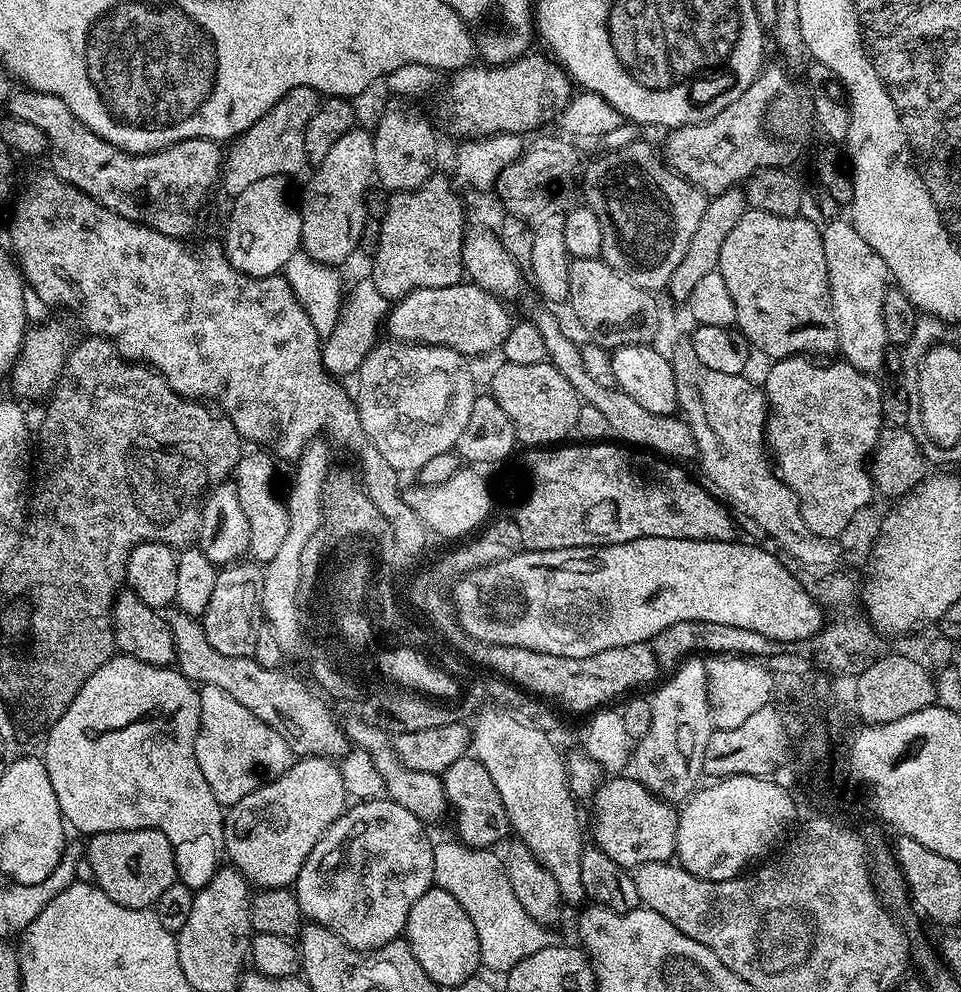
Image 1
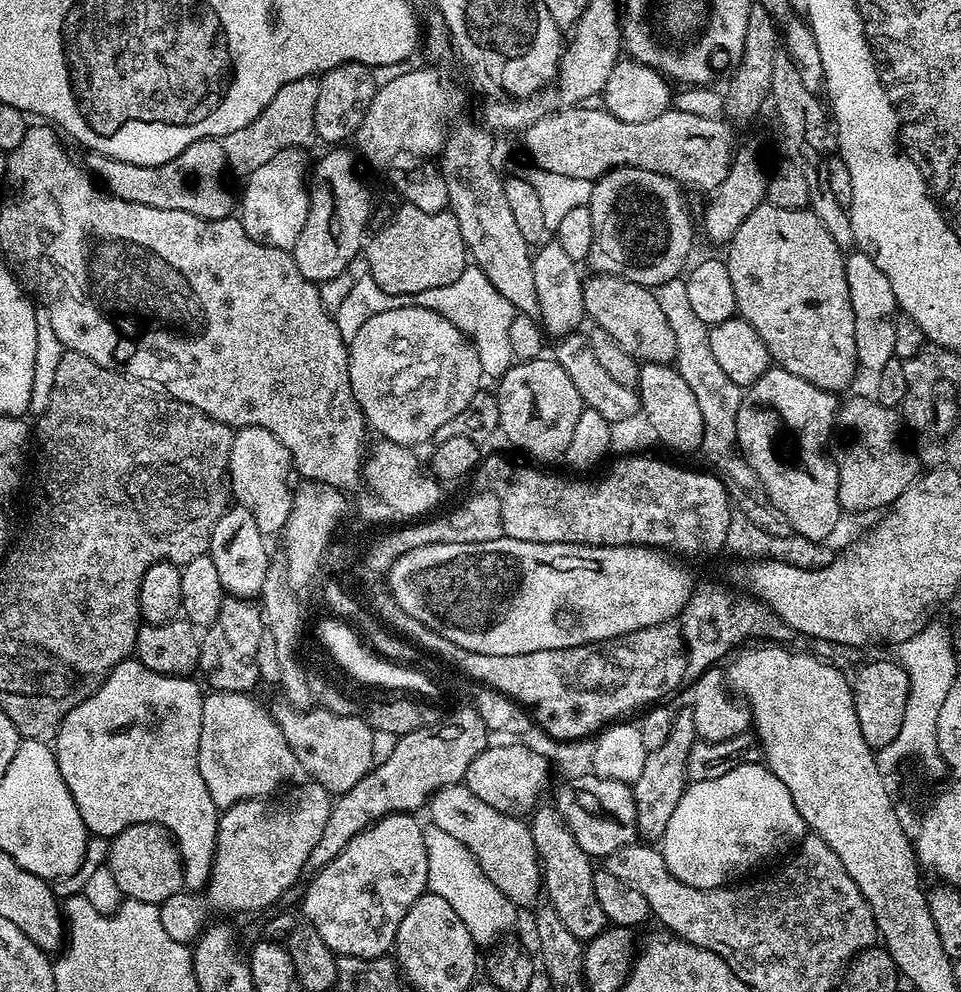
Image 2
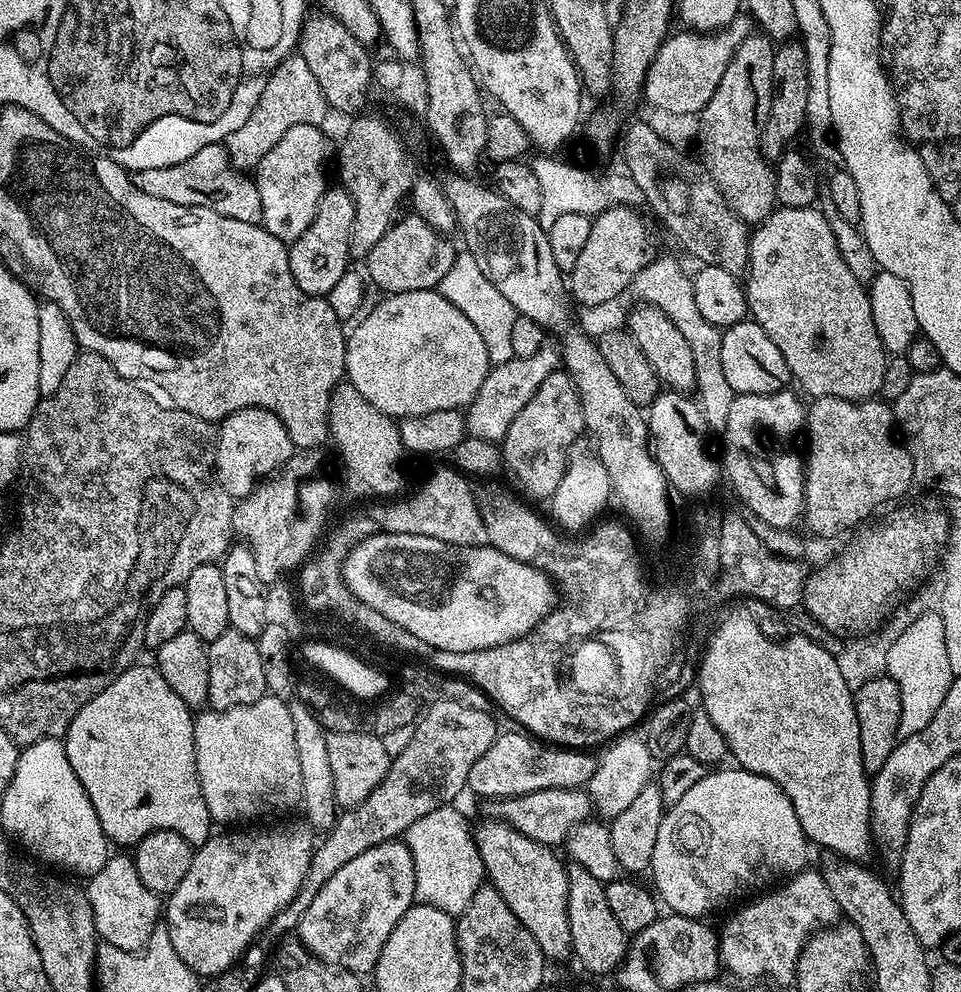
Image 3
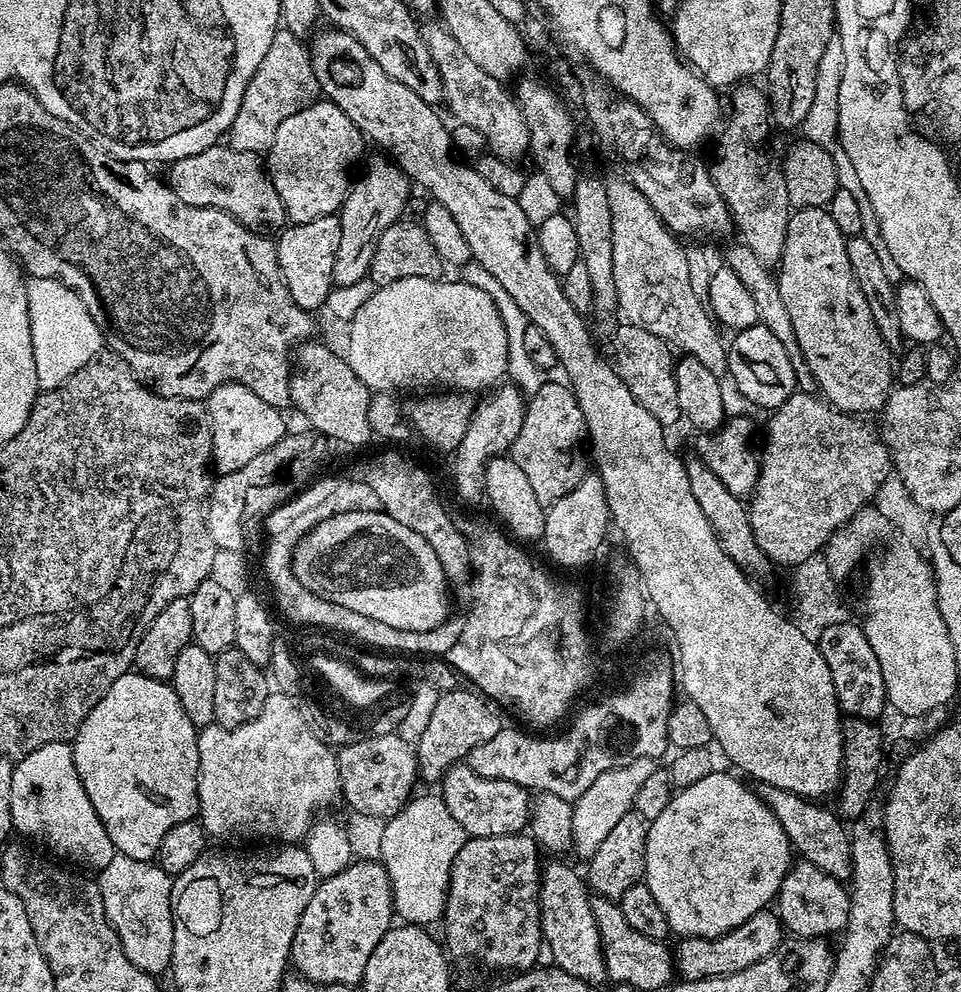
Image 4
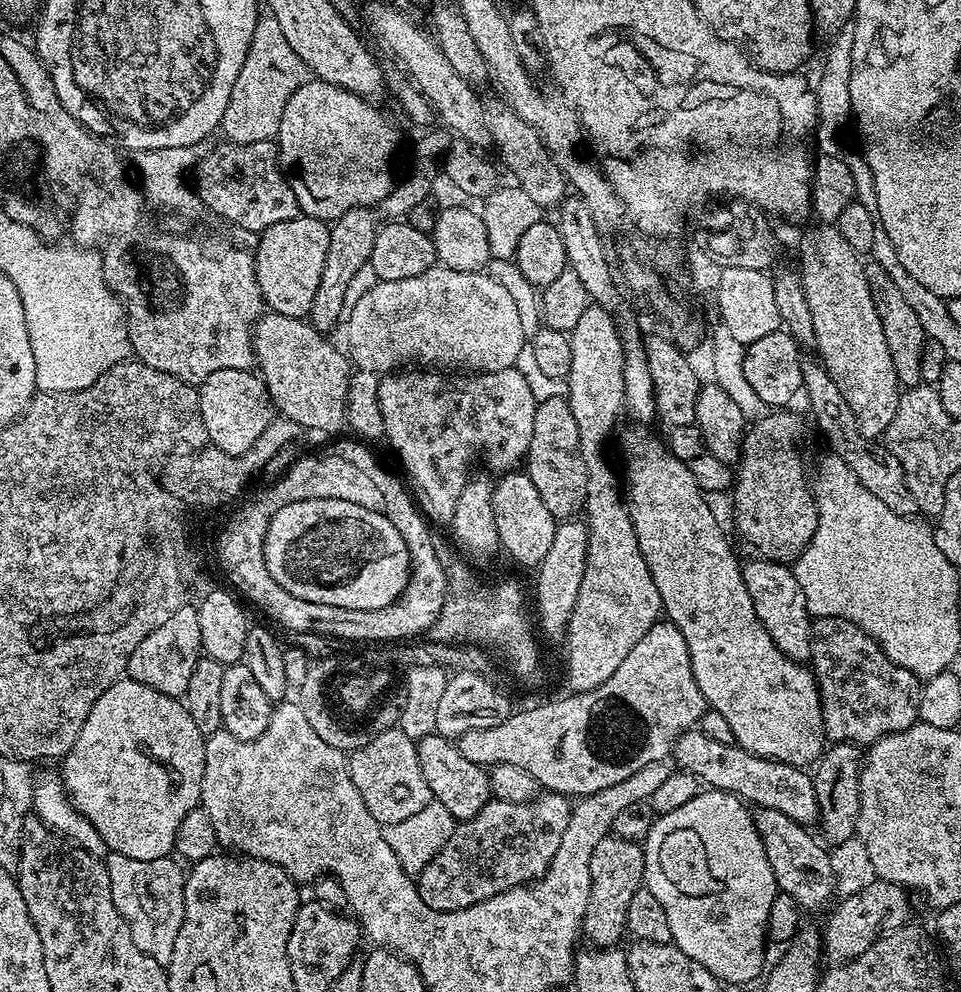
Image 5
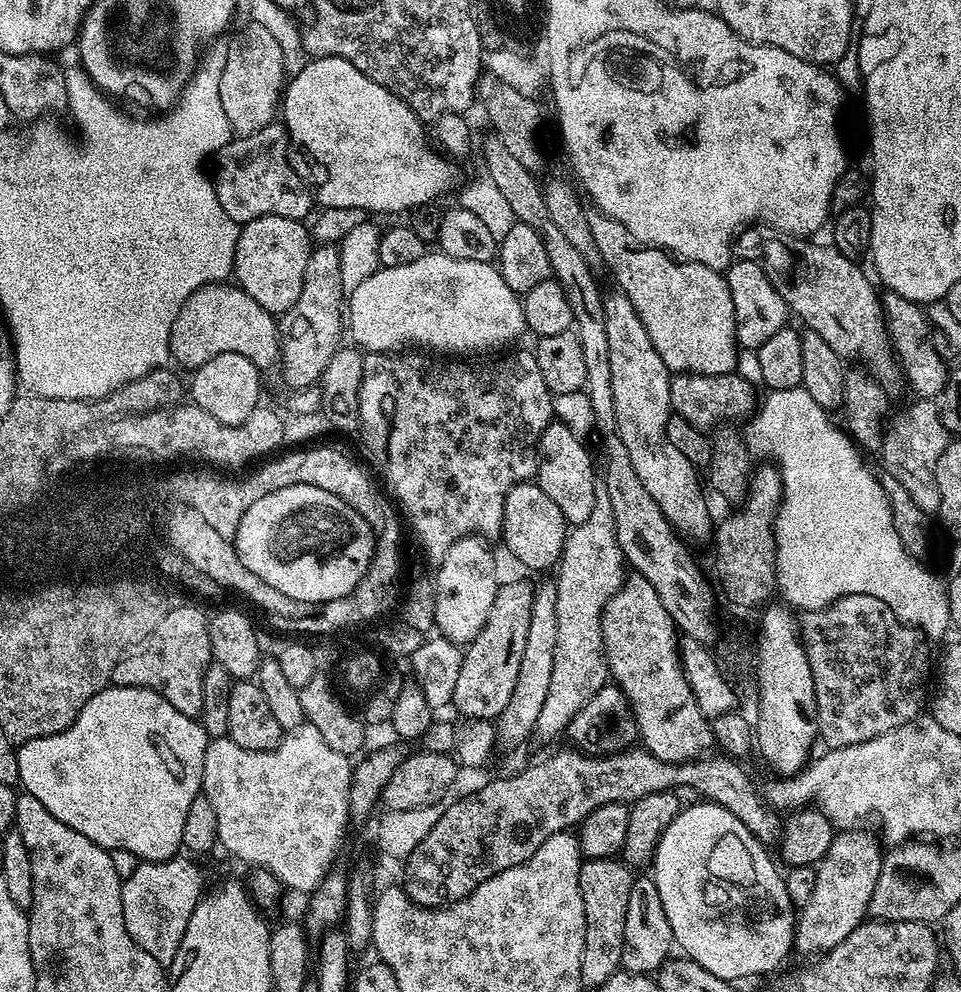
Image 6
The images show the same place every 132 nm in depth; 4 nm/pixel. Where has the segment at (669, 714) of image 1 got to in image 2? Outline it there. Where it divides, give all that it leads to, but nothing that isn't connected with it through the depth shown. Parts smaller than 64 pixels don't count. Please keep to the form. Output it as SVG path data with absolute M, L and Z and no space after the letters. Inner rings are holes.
M677 711L670 726L670 738L666 738L658 750L648 753L642 774L638 774L635 784L631 785L636 807L636 831L645 841L656 842L664 835L666 822L670 822L674 806L678 806L684 793L688 780L686 758L690 754L690 746L697 738L691 711Z

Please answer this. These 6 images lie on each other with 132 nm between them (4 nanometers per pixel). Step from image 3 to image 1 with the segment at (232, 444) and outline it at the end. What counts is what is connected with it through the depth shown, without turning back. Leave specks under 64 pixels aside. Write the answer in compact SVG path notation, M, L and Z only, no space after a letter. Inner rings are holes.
M264 450L256 451L260 452L245 451L241 455L240 461L236 463L234 483L238 494L238 502L242 502L242 510L246 514L246 522L250 522L250 546L248 547L248 552L255 563L265 566L272 558L277 557L277 551L281 547L281 543L285 541L288 526L288 508L285 501L281 497L276 497L276 492L272 489L272 475L276 472L275 466L272 465L273 457L271 455L268 457L266 453L262 452Z

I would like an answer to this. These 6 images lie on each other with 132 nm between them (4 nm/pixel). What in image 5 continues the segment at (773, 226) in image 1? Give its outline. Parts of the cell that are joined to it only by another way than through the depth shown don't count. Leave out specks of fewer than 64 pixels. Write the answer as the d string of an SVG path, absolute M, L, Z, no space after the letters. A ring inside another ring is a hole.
M820 222L815 226L817 228L810 229L800 240L798 267L800 285L814 318L815 351L830 378L834 378L838 390L842 390L850 410L854 410L858 430L862 430L865 438L879 441L894 418L894 410L898 410L902 385L898 374L894 374L894 362L890 362L890 349L886 347L886 334L882 334L882 322L878 322L878 310L874 310L874 298L870 294L870 282L866 282L861 253L847 245L846 238L842 238L831 223Z

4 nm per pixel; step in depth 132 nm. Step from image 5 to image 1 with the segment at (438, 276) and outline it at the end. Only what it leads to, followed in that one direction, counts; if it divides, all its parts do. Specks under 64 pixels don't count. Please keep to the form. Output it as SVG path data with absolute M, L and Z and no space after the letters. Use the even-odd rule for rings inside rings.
M407 342L377 343L362 361L356 384L360 389L354 392L354 403L360 411L360 421L371 438L372 444L378 446L382 458L397 473L419 473L430 458L446 454L455 449L459 435L470 422L470 410L474 406L478 389L472 381L472 372L468 369L469 361L460 352L443 348L437 344L410 344Z

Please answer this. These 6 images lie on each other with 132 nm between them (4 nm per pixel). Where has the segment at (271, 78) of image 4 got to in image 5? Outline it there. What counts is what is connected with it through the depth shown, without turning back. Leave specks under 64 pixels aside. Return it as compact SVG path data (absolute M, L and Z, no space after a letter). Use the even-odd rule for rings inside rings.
M270 14L261 15L254 26L254 38L250 38L250 50L242 62L242 70L238 70L238 78L234 78L234 88L230 90L230 100L226 102L226 114L222 114L219 131L224 132L223 139L229 144L276 140L280 134L286 102L290 102L290 94L294 94L294 90L298 90L298 86L302 86L309 76L302 58L298 58L298 54L294 54L290 47L290 42L286 42L286 37L278 26L278 18Z

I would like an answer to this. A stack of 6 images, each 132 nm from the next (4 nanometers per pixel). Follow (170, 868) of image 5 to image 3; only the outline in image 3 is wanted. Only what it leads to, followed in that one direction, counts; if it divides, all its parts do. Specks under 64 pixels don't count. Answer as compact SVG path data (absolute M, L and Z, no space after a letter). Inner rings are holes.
M111 855L106 866L89 879L86 891L94 912L97 937L103 943L127 952L138 952L146 947L161 921L162 902L157 893L143 886L135 861L129 855Z

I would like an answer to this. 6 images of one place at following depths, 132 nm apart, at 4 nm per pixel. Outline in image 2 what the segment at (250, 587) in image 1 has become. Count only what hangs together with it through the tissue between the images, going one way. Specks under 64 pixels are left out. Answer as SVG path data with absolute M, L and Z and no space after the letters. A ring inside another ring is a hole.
M225 595L222 610L218 610L218 618L200 636L200 663L199 675L208 679L208 688L218 692L243 692L251 693L255 684L261 683L258 674L258 638L265 632L263 618L260 616L259 607L253 601L243 600L237 596Z

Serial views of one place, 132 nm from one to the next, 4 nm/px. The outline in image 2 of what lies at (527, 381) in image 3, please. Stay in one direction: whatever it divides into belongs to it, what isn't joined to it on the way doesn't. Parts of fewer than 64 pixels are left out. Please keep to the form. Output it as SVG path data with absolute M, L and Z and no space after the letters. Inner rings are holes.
M555 238L539 245L532 257L534 270L534 294L538 294L538 324L545 337L563 338L579 333L580 323L585 323L584 281L580 276L581 265L562 251Z

